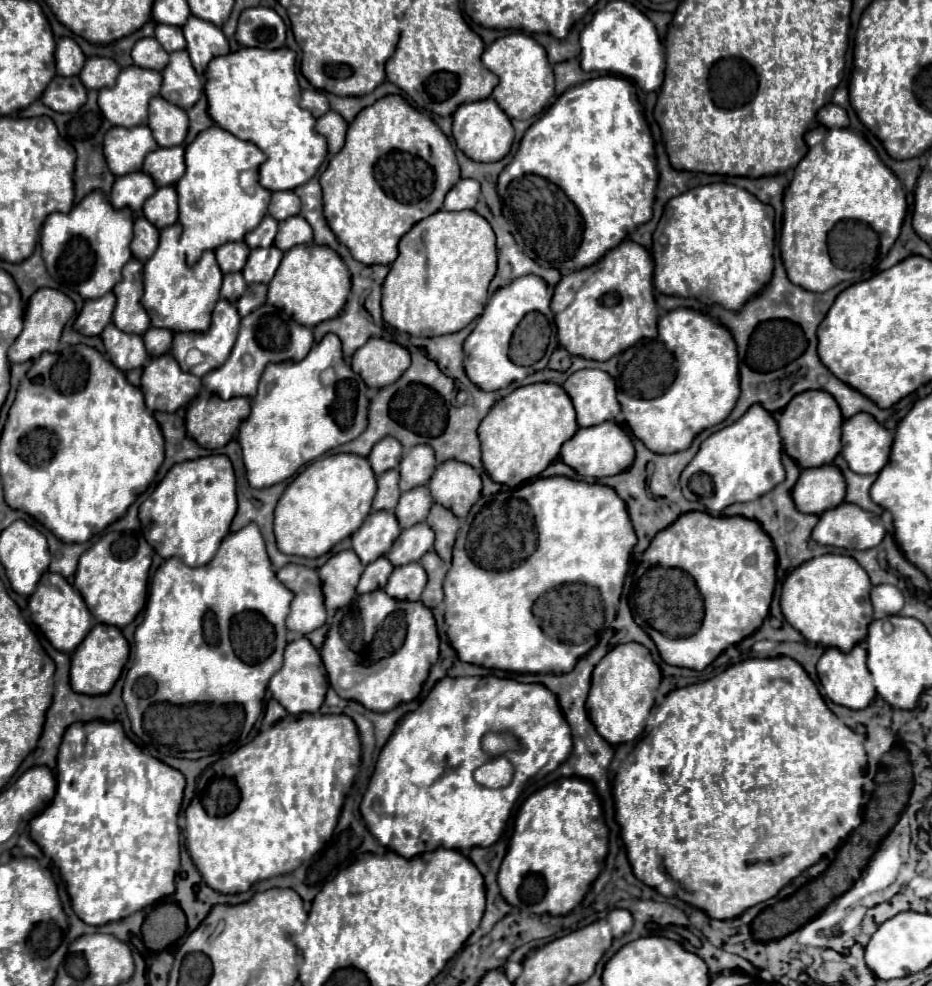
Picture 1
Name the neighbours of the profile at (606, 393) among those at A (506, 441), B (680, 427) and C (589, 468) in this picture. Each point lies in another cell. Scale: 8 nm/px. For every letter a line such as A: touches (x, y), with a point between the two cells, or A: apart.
A: touches (572, 404)
B: touches (619, 403)
C: touches (600, 423)

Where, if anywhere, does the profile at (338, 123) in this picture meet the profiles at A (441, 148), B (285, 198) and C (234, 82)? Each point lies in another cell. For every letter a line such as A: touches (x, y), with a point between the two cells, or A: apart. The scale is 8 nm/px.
A: touches (344, 141)
B: apart
C: touches (322, 135)

